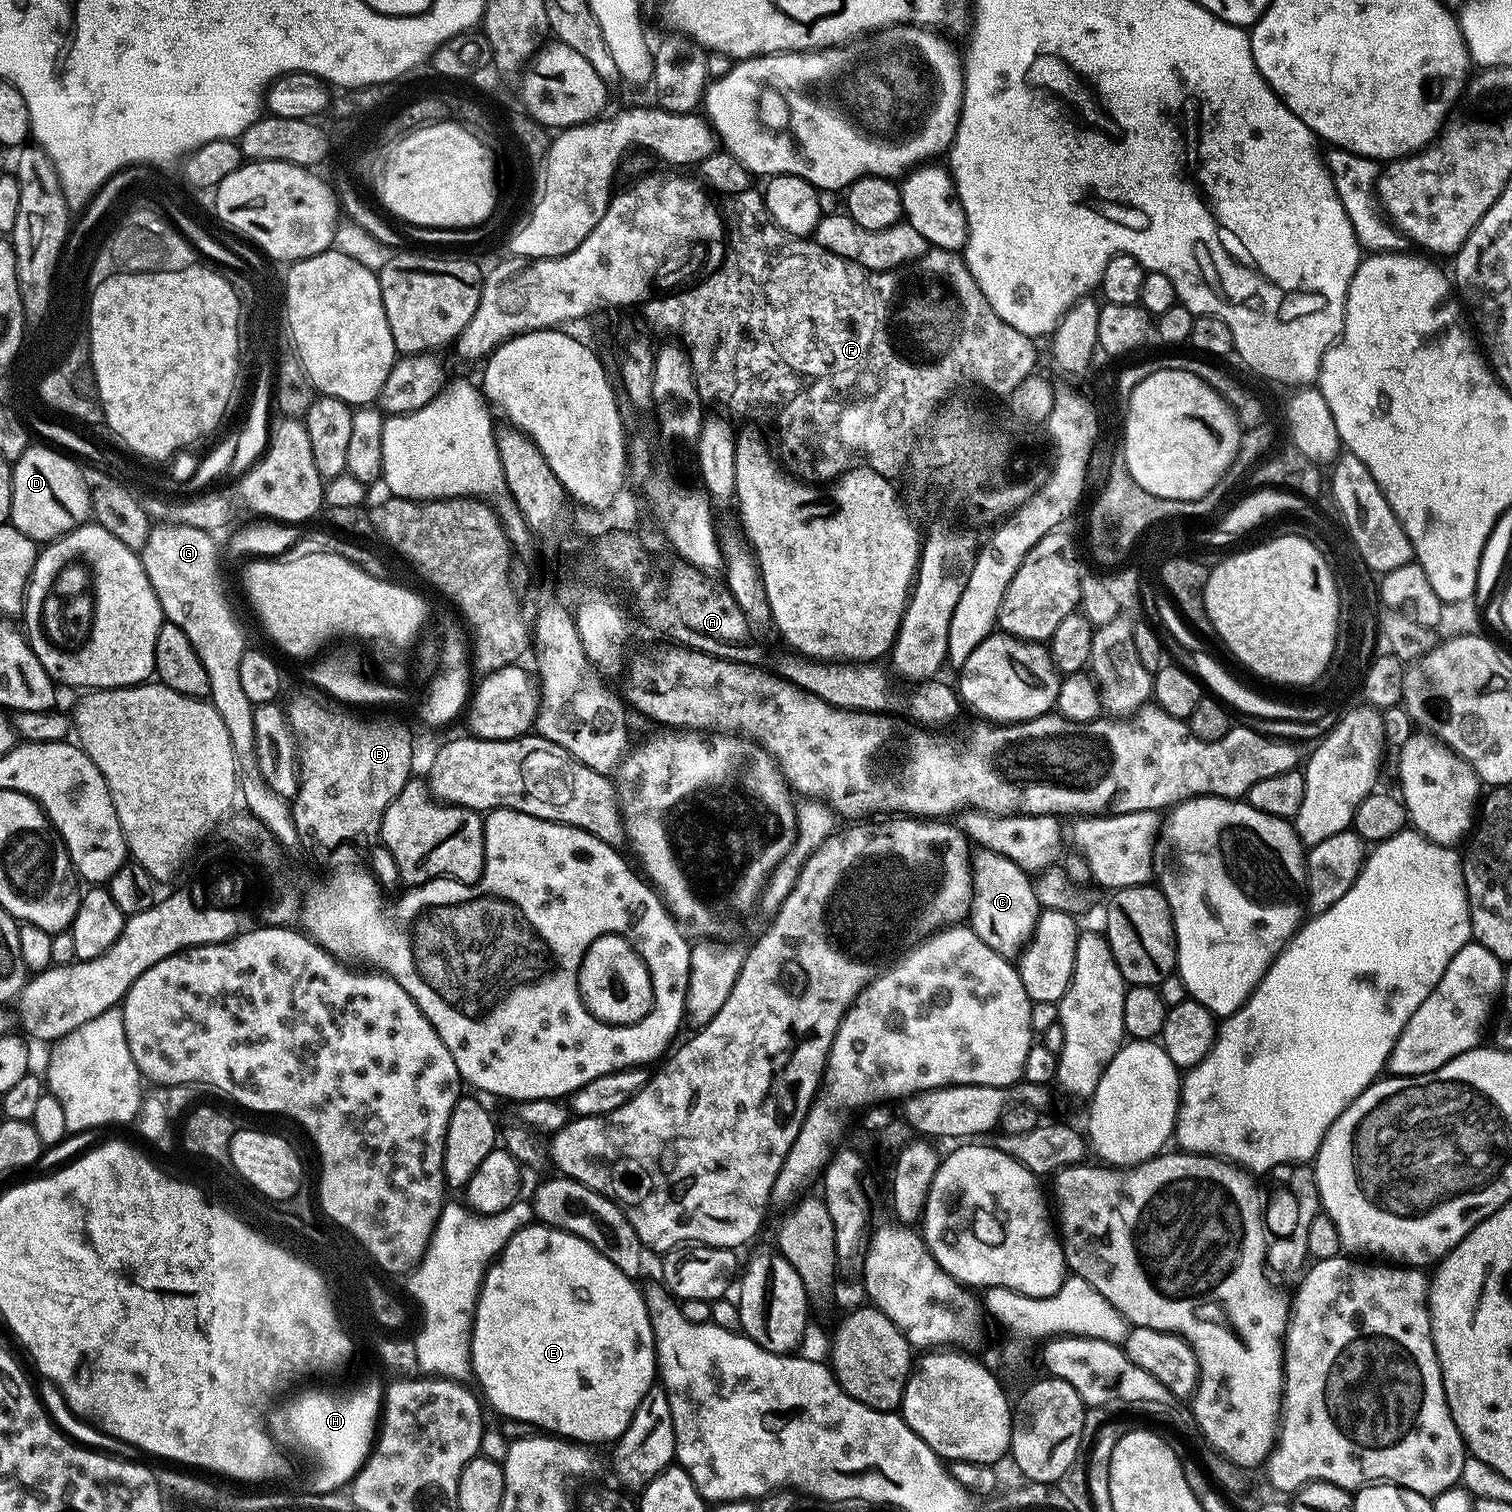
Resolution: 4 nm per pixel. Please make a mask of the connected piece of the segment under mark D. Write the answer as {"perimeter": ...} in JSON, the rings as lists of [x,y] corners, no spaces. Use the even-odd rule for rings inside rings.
{"perimeter":[[[33,443],[12,464],[12,514],[10,523],[37,542],[51,542],[65,536],[92,516],[92,494],[81,465],[69,456],[62,458],[55,447]]]}

